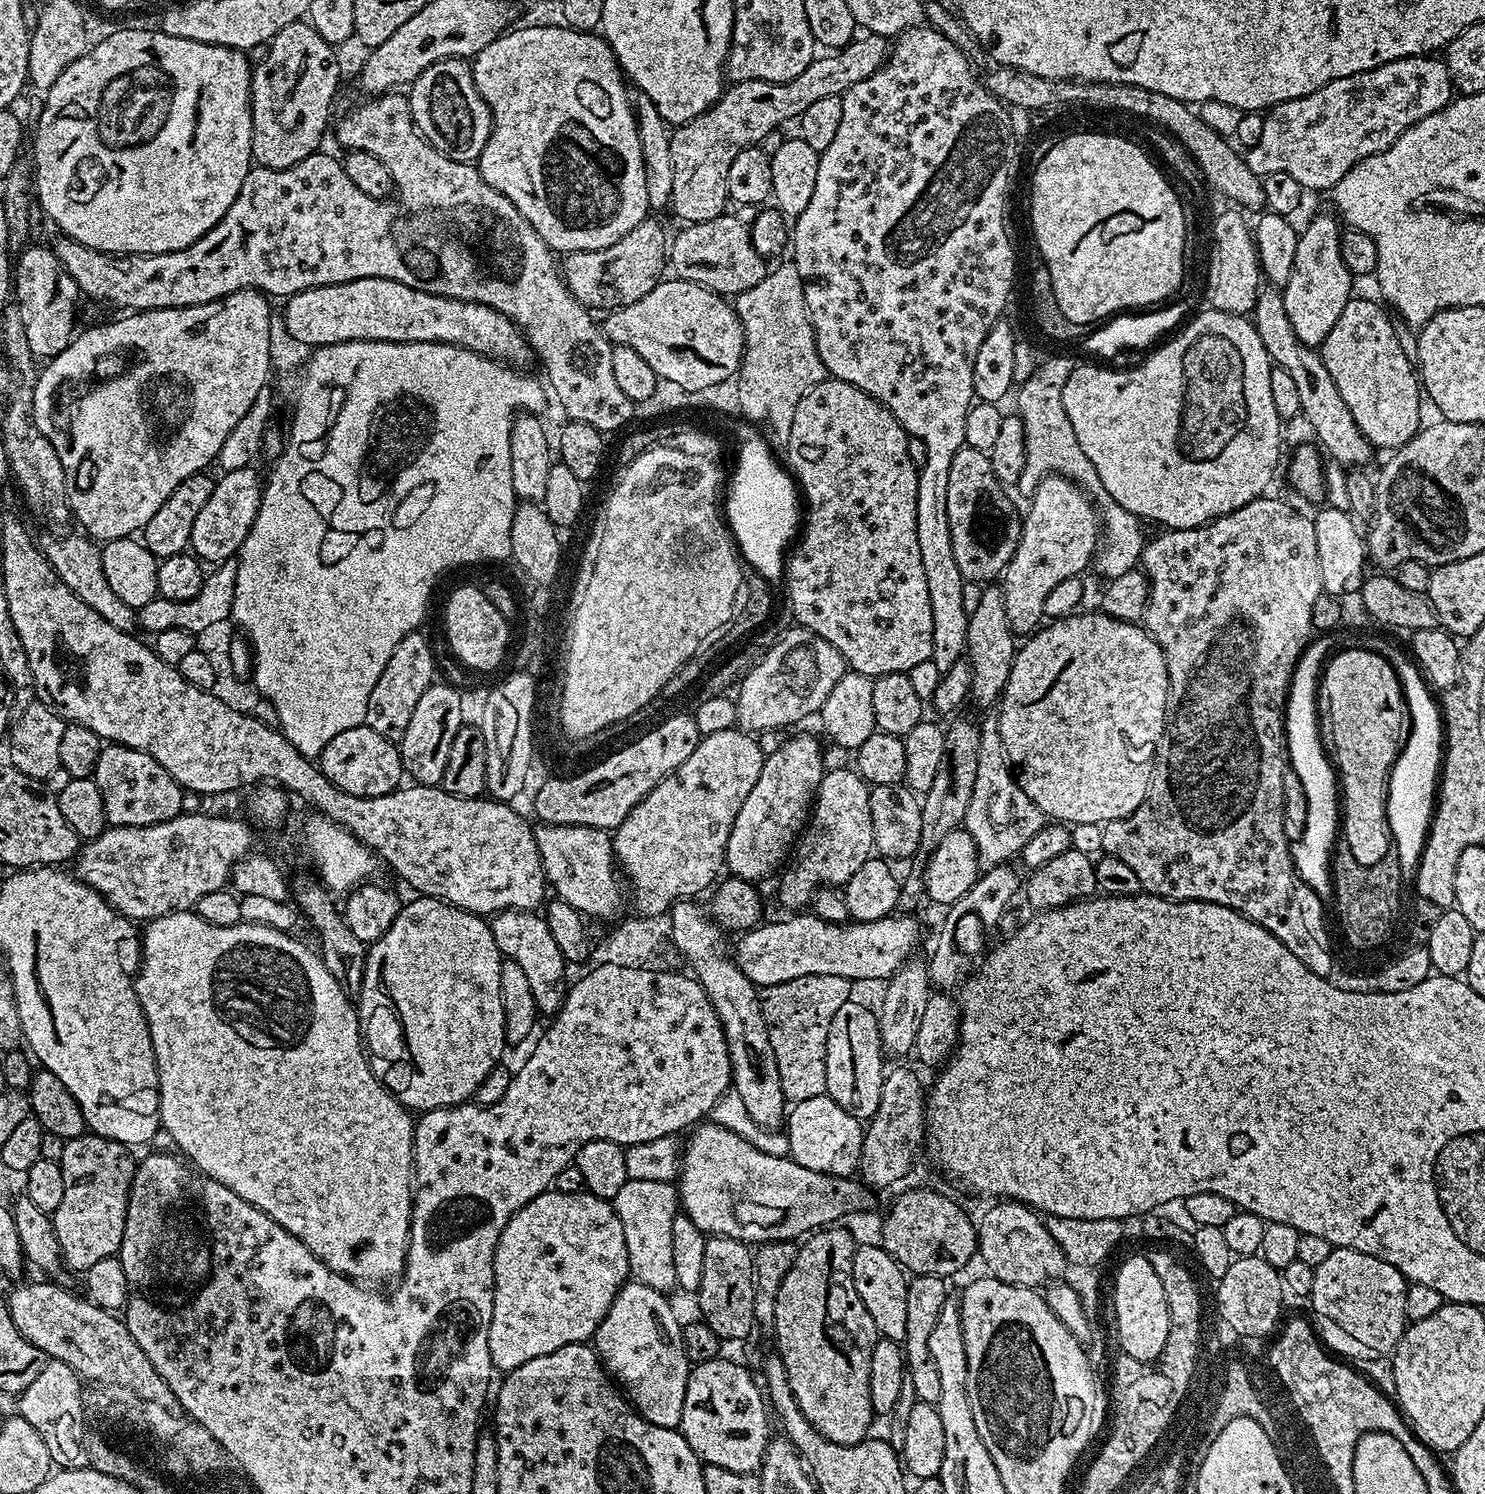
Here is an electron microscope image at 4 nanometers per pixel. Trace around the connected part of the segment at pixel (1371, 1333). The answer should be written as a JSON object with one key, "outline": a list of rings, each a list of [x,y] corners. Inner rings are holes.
{"outline":[[[1333,1248],[1330,1258],[1315,1268],[1314,1290],[1310,1297],[1310,1305],[1320,1316],[1333,1320],[1346,1335],[1356,1343],[1372,1352],[1391,1353],[1402,1338],[1406,1327],[1406,1290],[1409,1281],[1390,1262],[1382,1262],[1382,1258],[1374,1258],[1370,1254],[1362,1254],[1353,1248]]]}

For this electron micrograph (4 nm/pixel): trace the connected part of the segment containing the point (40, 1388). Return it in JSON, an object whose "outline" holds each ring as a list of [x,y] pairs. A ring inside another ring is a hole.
{"outline":[[[49,1359],[38,1378],[34,1378],[34,1382],[30,1382],[30,1386],[26,1386],[26,1390],[18,1396],[18,1415],[26,1418],[26,1422],[42,1434],[42,1442],[46,1442],[46,1450],[50,1450],[53,1465],[61,1469],[82,1468],[88,1463],[83,1447],[86,1413],[81,1395],[82,1380],[75,1370],[66,1366],[66,1362]]]}

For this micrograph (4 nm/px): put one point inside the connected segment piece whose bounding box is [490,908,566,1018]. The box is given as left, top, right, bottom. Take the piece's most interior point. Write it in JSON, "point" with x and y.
{"point":[521,935]}

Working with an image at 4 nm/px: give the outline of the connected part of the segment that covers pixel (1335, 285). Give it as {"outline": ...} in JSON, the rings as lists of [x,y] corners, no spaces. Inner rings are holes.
{"outline":[[[1316,216],[1302,228],[1298,251],[1294,253],[1294,270],[1290,270],[1290,278],[1282,289],[1286,318],[1290,318],[1294,334],[1298,334],[1302,343],[1313,346],[1324,343],[1326,334],[1334,330],[1334,322],[1338,322],[1342,310],[1354,296],[1354,277],[1346,270],[1340,253],[1342,228],[1337,217],[1332,216]]]}

